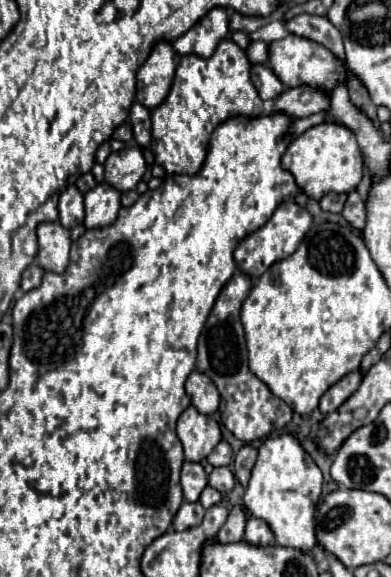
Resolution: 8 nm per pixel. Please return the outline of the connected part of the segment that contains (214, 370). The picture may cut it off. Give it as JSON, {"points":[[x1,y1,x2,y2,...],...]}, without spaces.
{"points":[[235,272,233,278,223,286,199,336,199,356,197,356,197,370,211,376,211,380,219,388,221,422,227,426,229,432,233,432,235,438,243,442,255,442,271,434,283,432,283,428,291,422,293,416,293,410,247,368,247,348,245,348,243,324,239,320,239,310,249,290,251,290,251,278,243,272]]}

